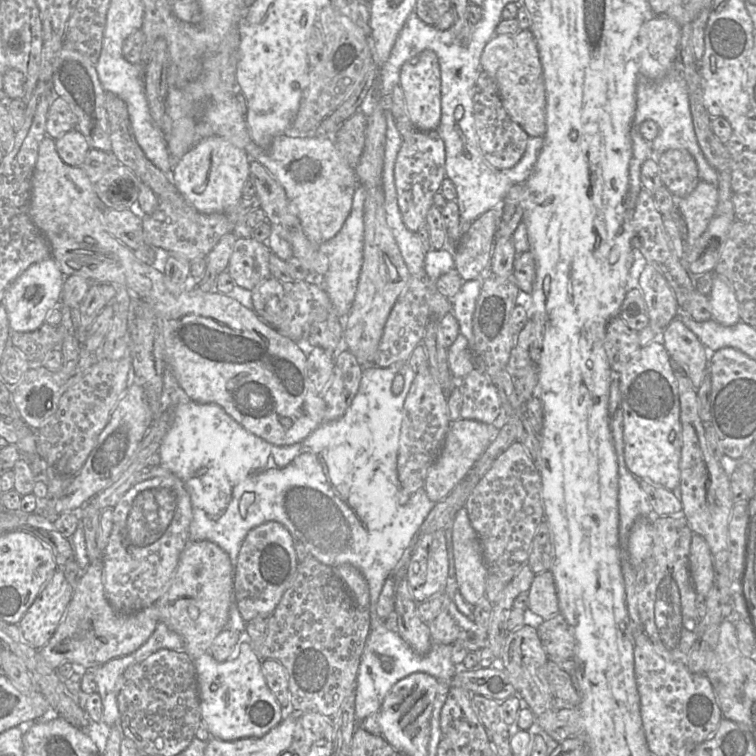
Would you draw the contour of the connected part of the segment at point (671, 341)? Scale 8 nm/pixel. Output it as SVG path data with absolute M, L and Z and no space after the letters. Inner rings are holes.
M673 319L662 332L663 346L670 359L686 372L693 386L701 386L707 368L710 352L684 323Z

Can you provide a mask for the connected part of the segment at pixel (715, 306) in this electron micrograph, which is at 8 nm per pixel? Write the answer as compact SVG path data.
M715 273L708 297L712 319L723 326L732 326L741 321L739 303L733 288L723 277Z

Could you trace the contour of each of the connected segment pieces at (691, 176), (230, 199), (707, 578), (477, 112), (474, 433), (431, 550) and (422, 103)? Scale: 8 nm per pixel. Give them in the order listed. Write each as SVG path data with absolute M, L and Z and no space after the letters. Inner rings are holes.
M669 149L656 157L660 178L677 198L688 196L699 182L694 157L683 149Z
M214 135L200 140L183 157L175 160L170 178L182 197L198 212L223 213L242 198L242 188L250 176L250 161L244 150Z
M698 534L692 536L689 570L697 595L706 597L713 586L715 571L709 546Z
M484 70L475 84L473 113L478 143L487 162L498 170L514 167L526 150L529 135L508 115L503 107L495 79Z
M461 419L452 422L442 449L430 467L423 488L428 498L438 503L443 500L470 472L498 432L498 425L488 425L476 420Z
M445 530L427 533L413 548L406 578L414 599L421 603L441 592L448 582L449 560Z
M427 49L403 64L399 84L414 127L421 131L437 130L441 119L441 72L436 53Z

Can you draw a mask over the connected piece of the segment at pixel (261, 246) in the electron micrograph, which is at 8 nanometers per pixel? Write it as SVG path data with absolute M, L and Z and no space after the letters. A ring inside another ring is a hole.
M237 238L230 256L227 271L240 289L252 291L271 276L267 242L255 238Z

